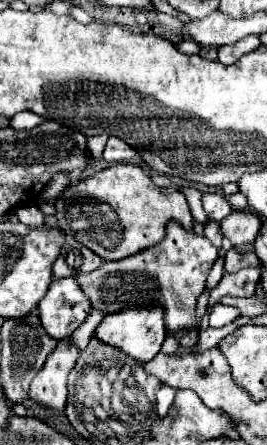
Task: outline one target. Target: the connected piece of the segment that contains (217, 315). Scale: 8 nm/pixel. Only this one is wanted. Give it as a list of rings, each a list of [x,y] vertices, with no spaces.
[[[219,304],[214,306],[209,315],[209,325],[212,328],[222,328],[226,324],[230,324],[232,320],[236,320],[240,313],[234,307],[219,307]]]

